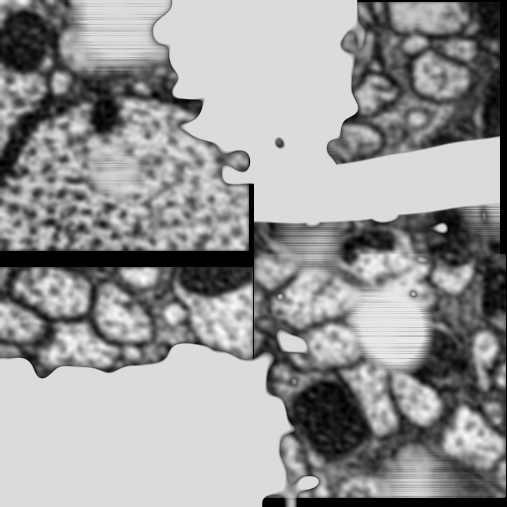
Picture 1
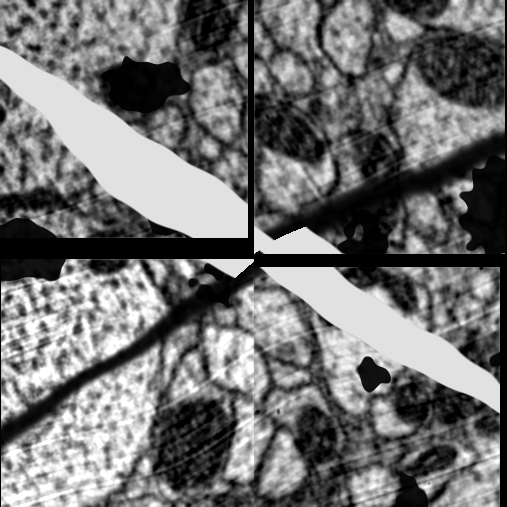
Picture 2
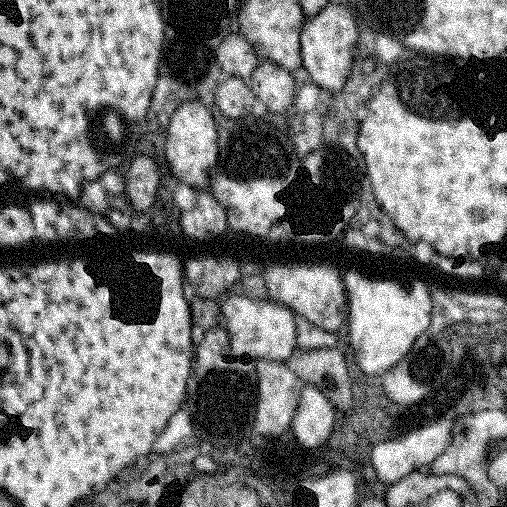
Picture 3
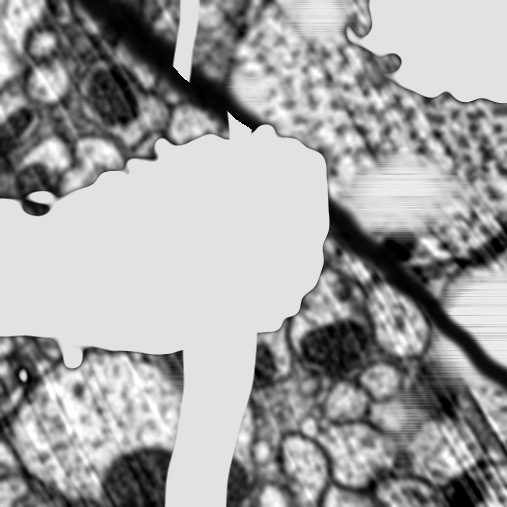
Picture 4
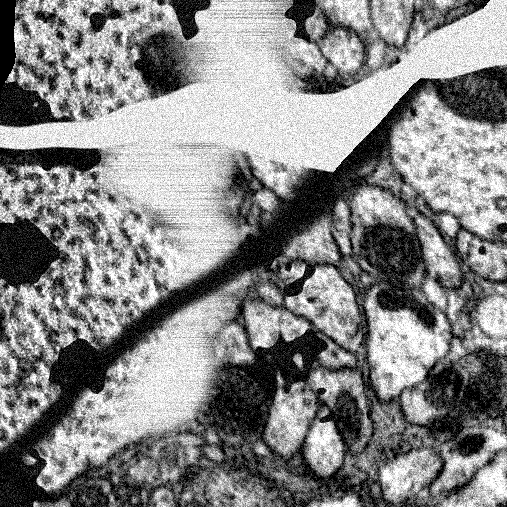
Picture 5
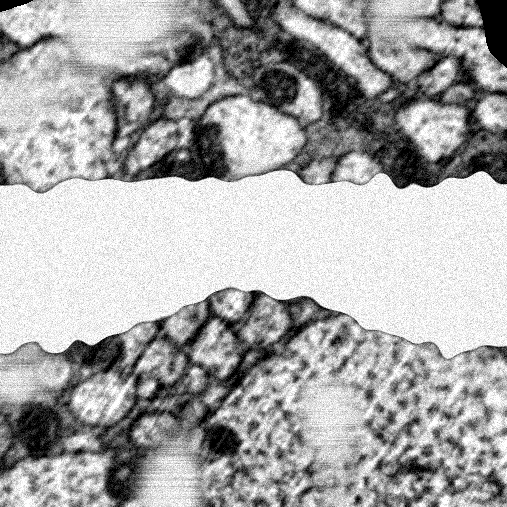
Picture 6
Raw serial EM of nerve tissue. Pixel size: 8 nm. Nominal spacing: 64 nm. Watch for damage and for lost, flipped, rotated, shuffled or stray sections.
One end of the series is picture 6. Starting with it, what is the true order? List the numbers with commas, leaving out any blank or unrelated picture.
6, 3, 5, 2, 4, 1

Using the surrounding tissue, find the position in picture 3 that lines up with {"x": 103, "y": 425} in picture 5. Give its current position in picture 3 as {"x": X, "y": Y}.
{"x": 100, "y": 447}

